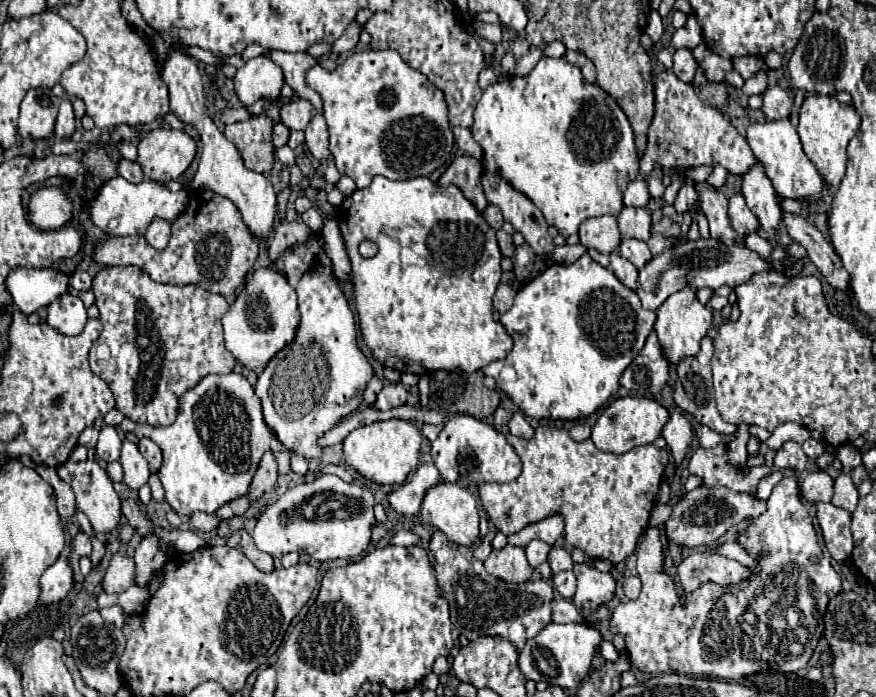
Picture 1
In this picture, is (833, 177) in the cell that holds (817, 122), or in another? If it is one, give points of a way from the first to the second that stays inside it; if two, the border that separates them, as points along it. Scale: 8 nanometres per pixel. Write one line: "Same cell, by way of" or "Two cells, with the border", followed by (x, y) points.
Same cell, by way of (834, 163)

